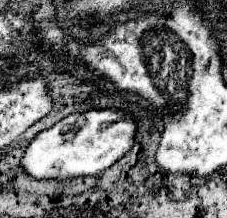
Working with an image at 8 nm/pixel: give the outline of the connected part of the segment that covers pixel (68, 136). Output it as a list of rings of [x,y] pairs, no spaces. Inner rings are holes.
[[[90,109],[58,121],[54,127],[38,133],[28,145],[22,167],[34,179],[70,179],[98,175],[122,159],[134,145],[136,121],[120,109]]]

